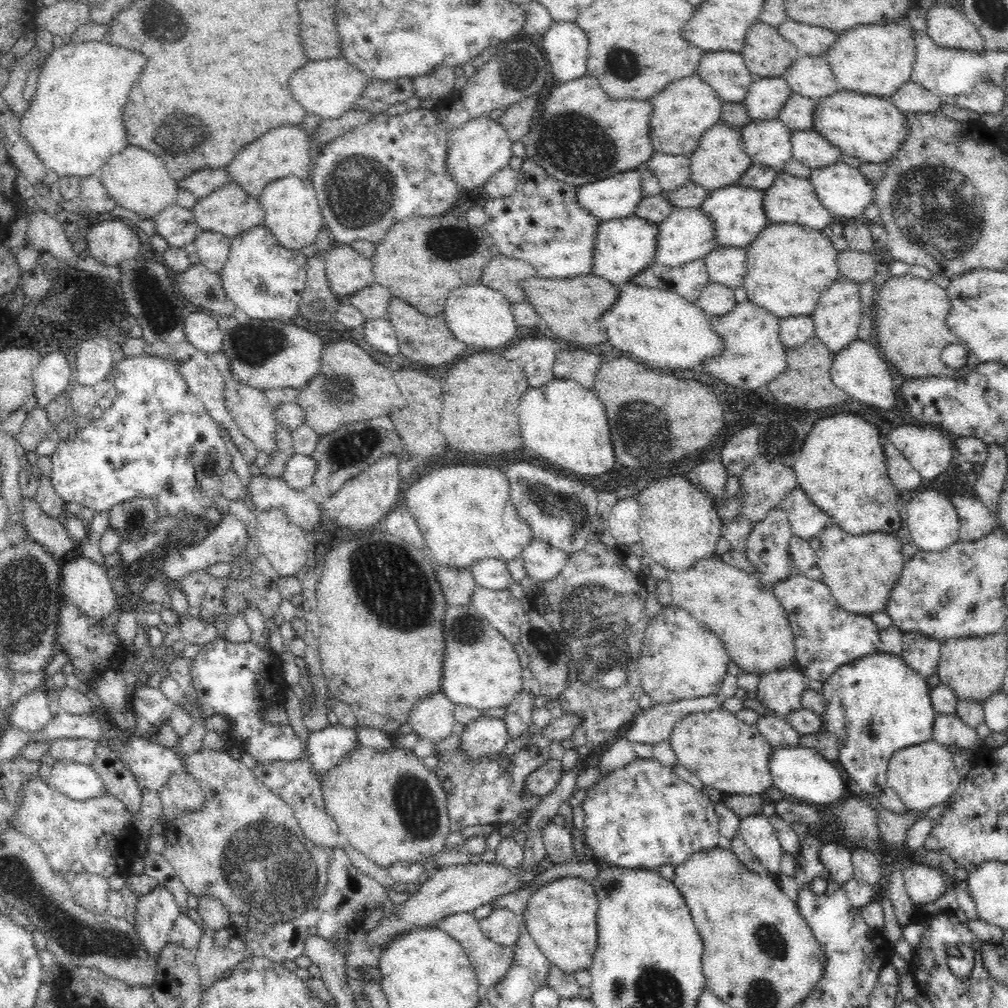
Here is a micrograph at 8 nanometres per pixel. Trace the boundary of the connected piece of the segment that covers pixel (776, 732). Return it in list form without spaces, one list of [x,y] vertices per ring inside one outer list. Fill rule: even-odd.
[[[762,715],[756,725],[760,735],[773,747],[793,747],[800,743],[801,736],[787,723],[784,717]]]

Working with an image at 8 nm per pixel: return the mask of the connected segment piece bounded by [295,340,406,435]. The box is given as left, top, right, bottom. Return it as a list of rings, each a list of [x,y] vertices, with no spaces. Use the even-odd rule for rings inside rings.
[[[348,340],[325,342],[320,364],[320,370],[299,390],[295,400],[305,410],[305,423],[319,435],[334,432],[346,424],[386,416],[392,410],[406,406],[406,400],[394,382],[392,376],[394,372],[384,368],[382,392],[380,392],[380,380],[374,378],[378,376],[376,372],[380,372],[378,370],[380,366],[354,342]],[[372,404],[374,404],[374,414],[366,414],[364,410],[370,410]]]

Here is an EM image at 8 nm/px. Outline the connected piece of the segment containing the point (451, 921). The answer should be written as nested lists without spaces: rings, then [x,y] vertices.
[[[458,913],[442,918],[433,926],[435,929],[440,929],[442,932],[450,935],[454,940],[462,945],[462,949],[470,958],[470,965],[476,971],[476,979],[480,985],[487,989],[494,988],[494,984],[498,984],[502,978],[505,978],[506,972],[512,966],[514,960],[514,949],[508,946],[501,946],[486,938],[482,933],[478,919],[472,913]]]

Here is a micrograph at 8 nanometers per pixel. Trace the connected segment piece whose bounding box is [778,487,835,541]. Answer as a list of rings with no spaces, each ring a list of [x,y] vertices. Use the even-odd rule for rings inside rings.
[[[794,488],[780,502],[778,508],[786,511],[793,535],[807,541],[815,540],[826,526],[835,523],[826,511],[814,505],[802,488]]]

